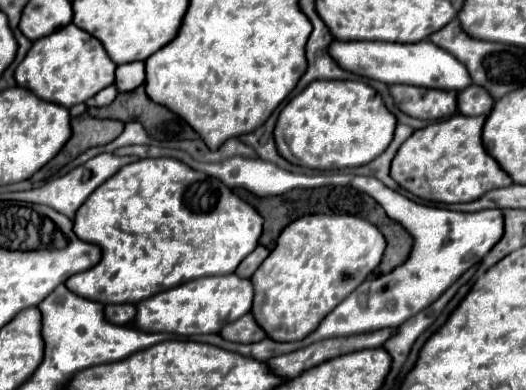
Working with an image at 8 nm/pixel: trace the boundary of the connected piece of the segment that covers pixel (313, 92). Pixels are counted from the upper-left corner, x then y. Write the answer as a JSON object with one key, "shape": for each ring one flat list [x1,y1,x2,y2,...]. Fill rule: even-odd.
{"shape":[[313,81,283,107,273,135,279,155,289,163,335,171,373,161,389,147,395,127,397,119,369,85,361,81]]}

